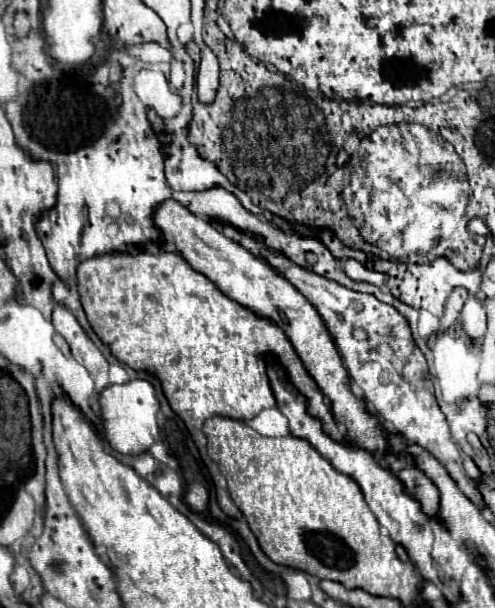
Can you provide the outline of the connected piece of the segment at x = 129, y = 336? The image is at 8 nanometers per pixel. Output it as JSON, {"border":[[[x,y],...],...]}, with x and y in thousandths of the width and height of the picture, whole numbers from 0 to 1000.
{"border":[[[283,413],[283,416],[234,416],[234,419],[210,416],[210,419],[182,423],[158,436],[158,482],[162,482],[162,495],[174,512],[178,531],[186,535],[186,541],[202,554],[202,561],[222,571],[226,584],[242,597],[255,597],[263,607],[295,610],[299,617],[307,617],[323,627],[327,646],[339,656],[339,666],[372,692],[380,712],[388,715],[388,722],[404,742],[404,752],[408,752],[412,765],[420,768],[424,785],[432,791],[440,831],[461,850],[485,854],[489,844],[465,821],[453,781],[440,775],[436,762],[420,755],[416,719],[404,706],[408,706],[408,696],[432,683],[501,692],[501,689],[517,686],[529,673],[558,666],[541,620],[537,620],[537,597],[533,597],[537,581],[554,581],[562,587],[562,594],[578,604],[590,633],[622,653],[626,679],[651,692],[655,709],[663,715],[671,715],[671,722],[695,725],[695,719],[687,715],[687,709],[679,702],[671,676],[655,660],[646,637],[634,630],[634,623],[614,607],[614,600],[610,600],[606,587],[598,584],[590,564],[582,561],[578,548],[554,528],[521,521],[505,508],[497,508],[497,505],[481,502],[477,495],[461,492],[457,485],[448,485],[424,459],[396,449],[364,419],[343,416],[343,413],[323,413],[319,419]]]}

